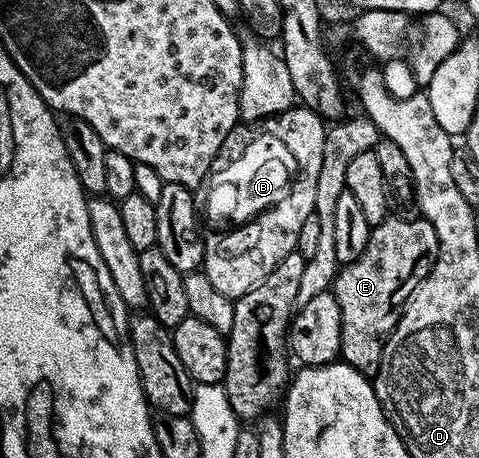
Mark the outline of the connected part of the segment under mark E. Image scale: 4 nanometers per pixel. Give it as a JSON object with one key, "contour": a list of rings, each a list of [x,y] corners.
{"contour":[[[391,214],[372,227],[361,258],[342,265],[333,285],[337,306],[340,307],[339,356],[342,363],[353,366],[368,378],[378,374],[387,339],[391,337],[391,303],[395,300],[395,291],[405,287],[407,280],[424,280],[431,273],[438,253],[437,230],[433,230],[428,220],[406,220],[403,216]]]}

